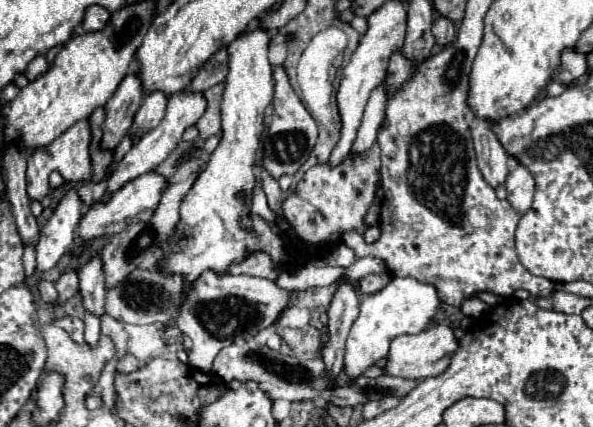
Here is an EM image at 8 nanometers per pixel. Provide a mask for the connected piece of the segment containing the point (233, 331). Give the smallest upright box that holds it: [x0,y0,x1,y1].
[176,270,292,372]

